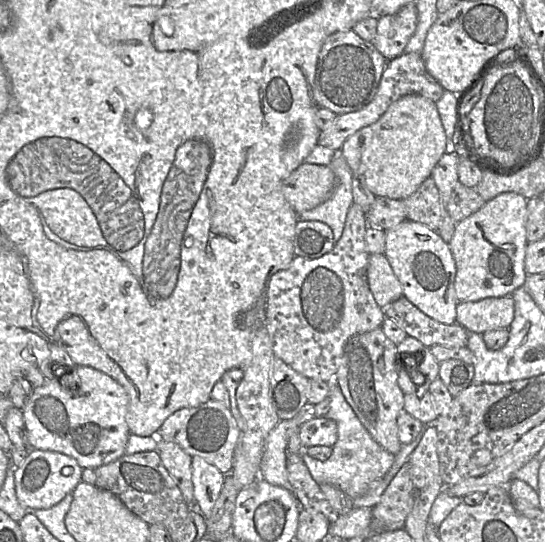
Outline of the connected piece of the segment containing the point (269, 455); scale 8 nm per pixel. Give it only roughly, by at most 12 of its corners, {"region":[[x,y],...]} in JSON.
{"region":[[308,402],[269,433],[259,476],[291,490],[286,471],[288,430],[314,417]]}

